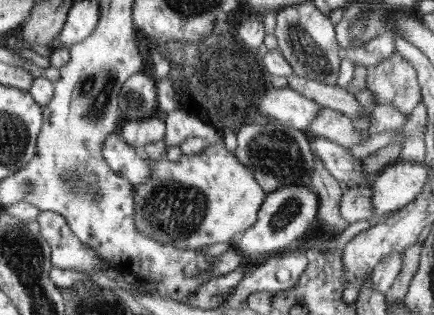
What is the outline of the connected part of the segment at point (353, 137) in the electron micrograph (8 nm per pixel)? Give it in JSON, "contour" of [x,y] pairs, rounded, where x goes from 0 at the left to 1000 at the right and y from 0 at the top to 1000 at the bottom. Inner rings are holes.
{"contour":[[[744,337],[735,343],[733,362],[700,419],[724,435],[744,432],[765,444],[767,454],[804,473],[843,441],[834,413],[820,413],[813,384],[786,356]]]}

